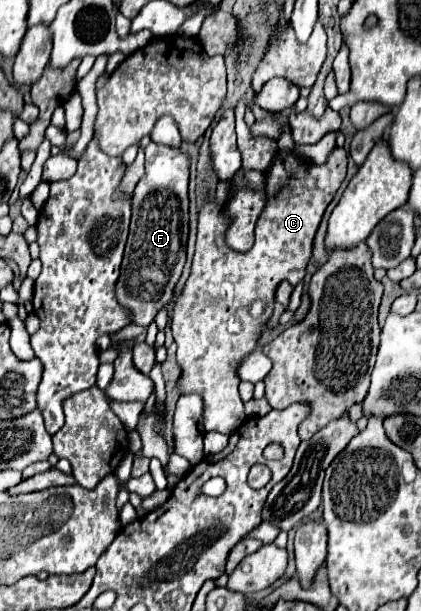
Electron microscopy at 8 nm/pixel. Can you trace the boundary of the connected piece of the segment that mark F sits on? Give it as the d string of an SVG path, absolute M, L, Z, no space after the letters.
M150 143L144 147L146 155L146 173L136 183L132 193L132 221L130 221L130 235L124 253L124 265L120 279L116 283L116 297L118 303L134 313L136 325L150 325L156 313L166 307L172 297L176 283L182 275L186 263L186 243L188 243L188 177L190 177L190 157L182 149L166 147L158 143Z

